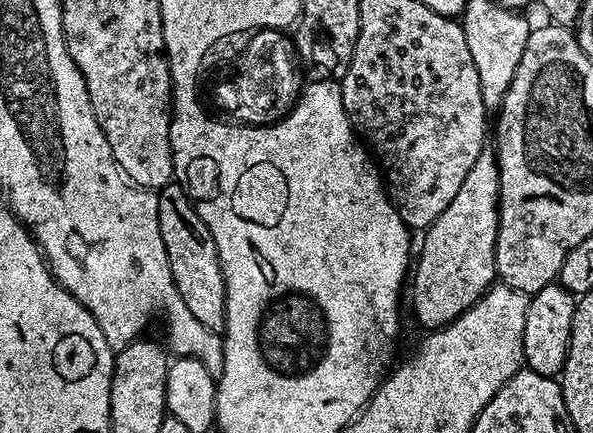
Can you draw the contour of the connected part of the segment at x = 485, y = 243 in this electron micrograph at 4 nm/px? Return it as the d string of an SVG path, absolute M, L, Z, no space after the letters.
M487 147L476 159L472 171L468 171L463 186L456 193L456 199L452 199L444 215L440 215L436 223L432 223L430 228L425 230L422 254L419 257L417 254L416 264L412 269L412 281L414 277L414 313L426 331L445 329L447 325L451 325L462 313L469 311L486 294L487 289L495 284L494 248L498 238L499 191L496 153L493 148Z

